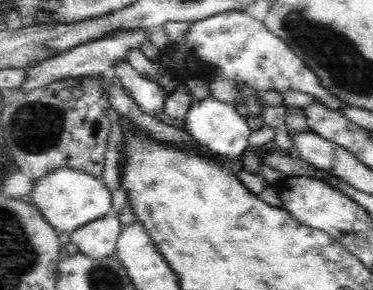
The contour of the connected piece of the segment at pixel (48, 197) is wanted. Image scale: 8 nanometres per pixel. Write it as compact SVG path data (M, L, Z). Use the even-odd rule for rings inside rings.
M58 168L34 181L30 203L43 215L58 235L73 232L84 224L97 220L113 212L111 191L102 178L76 171L71 168Z

